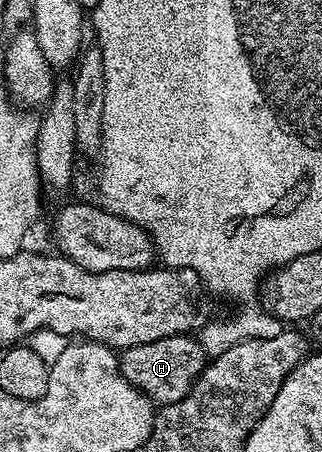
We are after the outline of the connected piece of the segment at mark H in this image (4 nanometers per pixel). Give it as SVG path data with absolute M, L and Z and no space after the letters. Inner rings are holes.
M172 334L151 344L132 346L120 351L121 375L136 390L149 397L158 407L170 406L189 394L200 374L205 371L207 355L200 341L189 334Z

